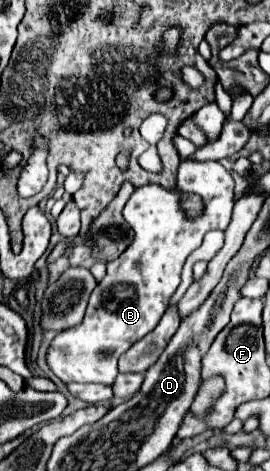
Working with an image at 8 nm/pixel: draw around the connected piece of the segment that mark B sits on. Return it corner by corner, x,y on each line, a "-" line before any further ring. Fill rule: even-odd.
182,160
177,171
177,190
169,192
161,186
149,184
143,188
137,188
125,210
123,216
135,230
135,240
131,246
113,262
107,264
107,274
105,278
95,286
89,306
85,312
85,318
79,326
69,328
61,332
47,354
47,362
51,370
63,380
63,382
101,382
101,384
113,384
117,378
117,360
123,352
127,352
137,340
141,340
145,334
149,334
169,308
169,300
175,294
177,286
181,284
181,268
187,260
187,256
201,246
204,235
211,230
227,228
232,216
234,206
234,186
235,182
231,172
223,168
218,161
190,161
-
183,192
195,192
203,198
205,209
203,214
197,218
189,218
179,208
179,196

